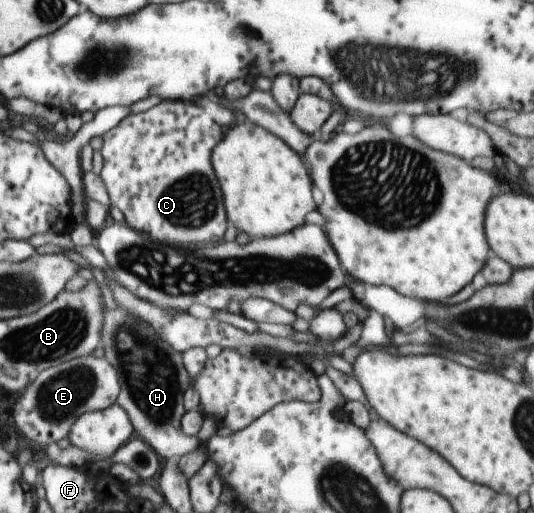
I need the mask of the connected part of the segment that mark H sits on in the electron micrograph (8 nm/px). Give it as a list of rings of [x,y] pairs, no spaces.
[[[117,302],[114,305],[114,309],[103,306],[105,318],[102,321],[105,326],[99,347],[103,349],[103,357],[119,372],[119,406],[129,415],[136,436],[148,444],[161,461],[175,462],[181,455],[193,452],[199,444],[195,435],[183,434],[180,427],[180,418],[184,413],[183,392],[191,384],[181,352],[175,352],[167,342],[163,342],[151,326],[121,310]]]

